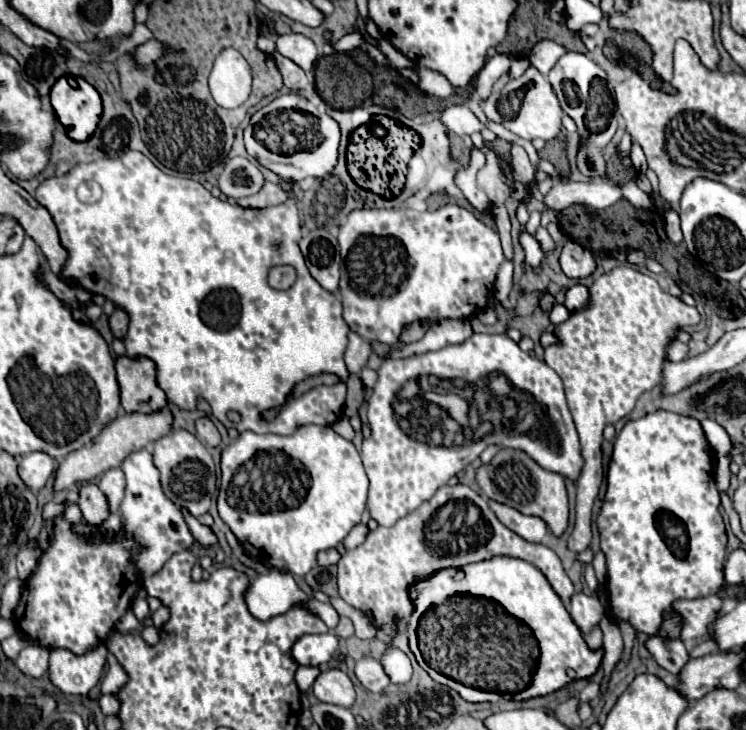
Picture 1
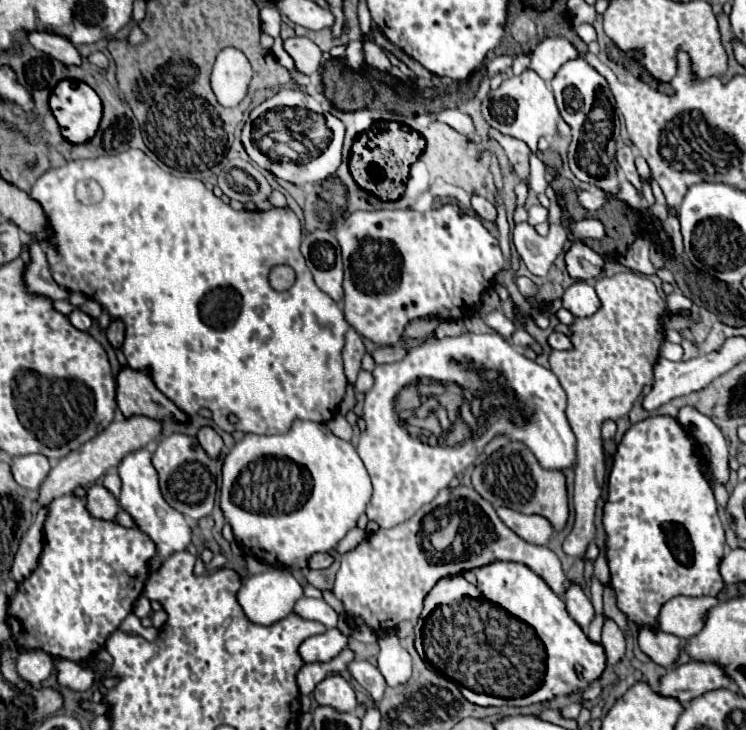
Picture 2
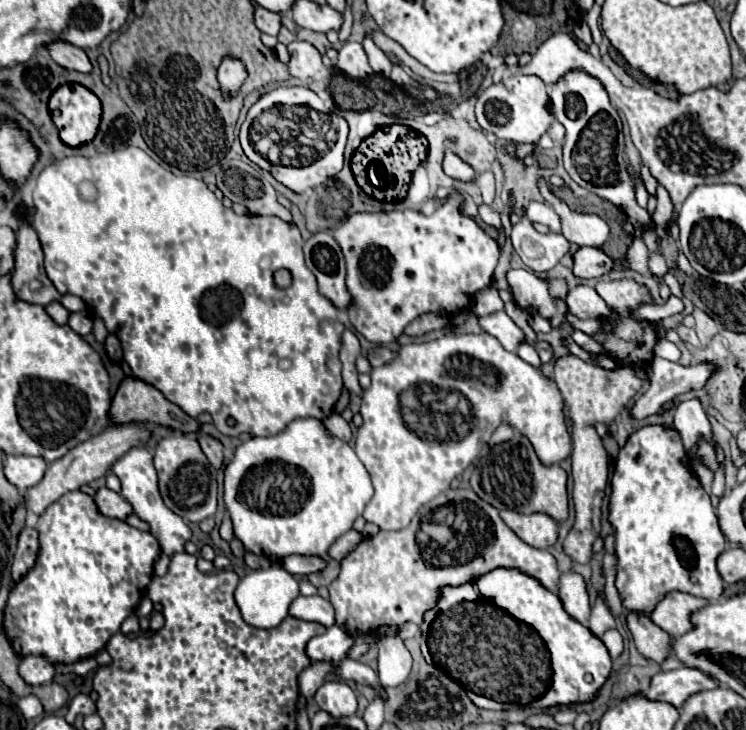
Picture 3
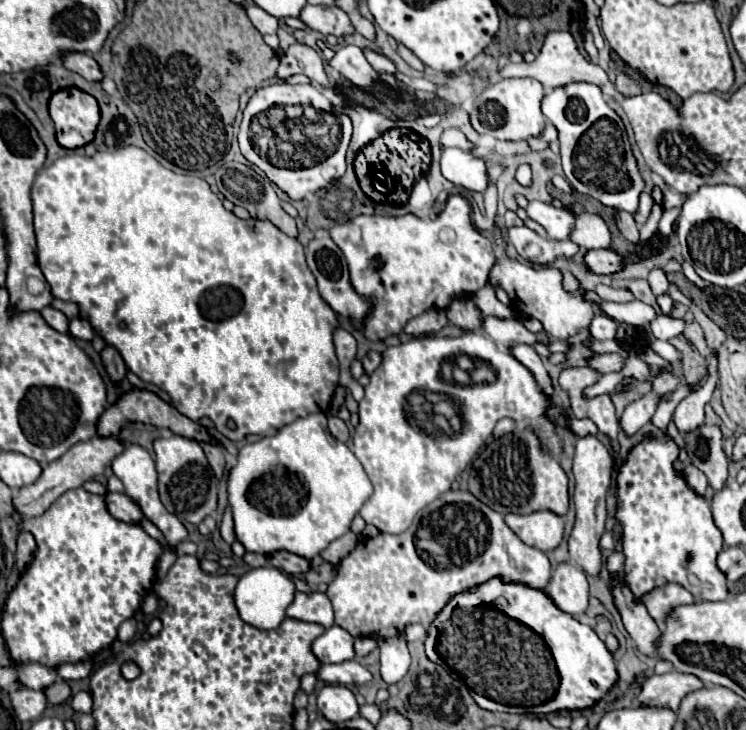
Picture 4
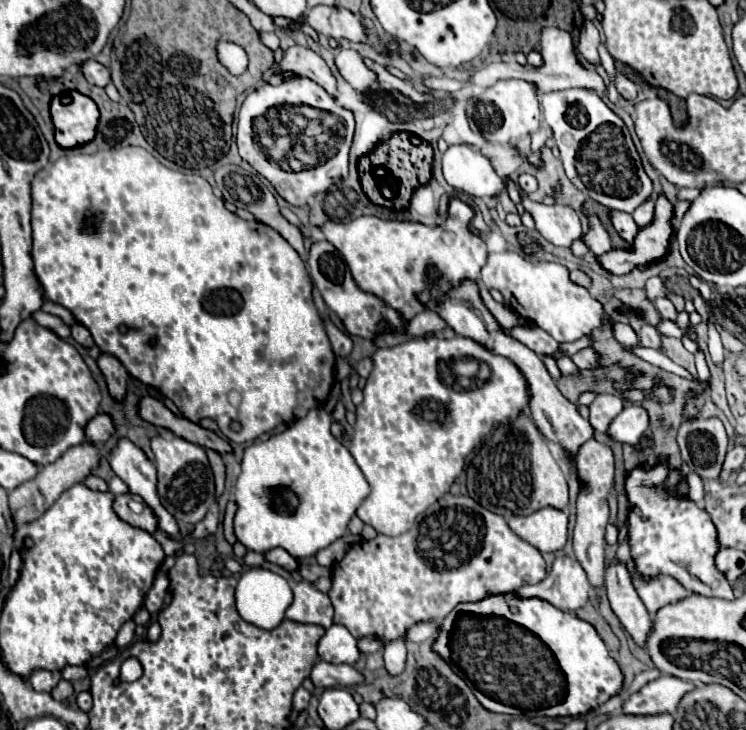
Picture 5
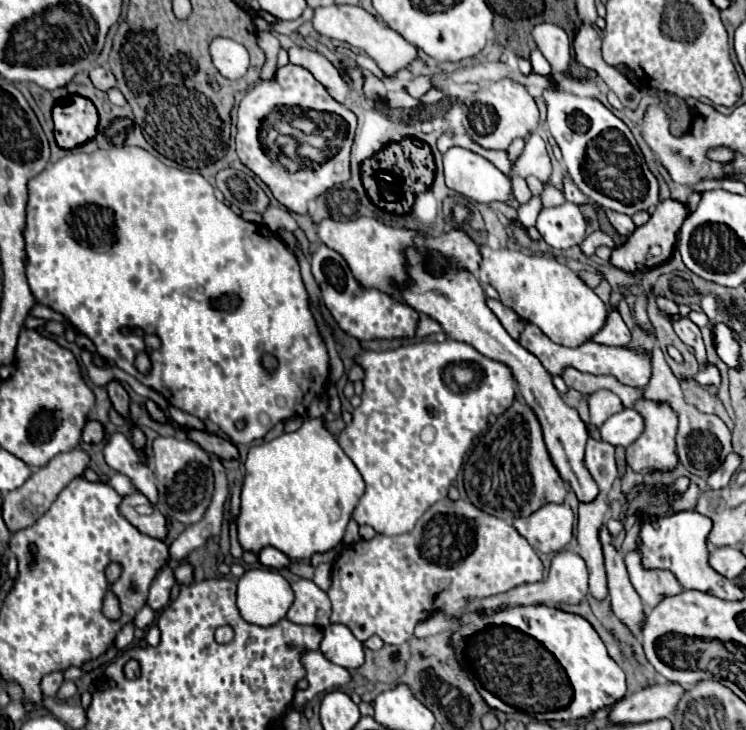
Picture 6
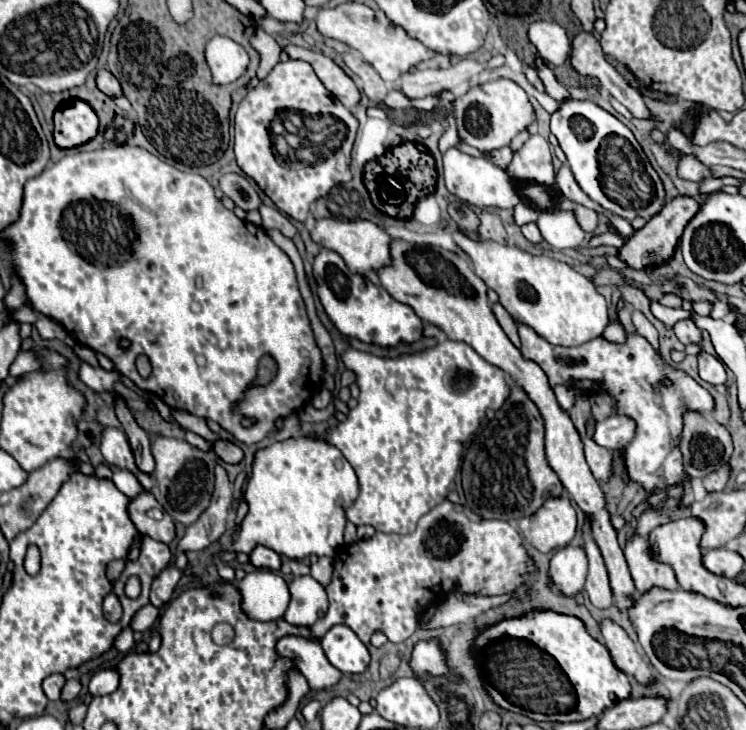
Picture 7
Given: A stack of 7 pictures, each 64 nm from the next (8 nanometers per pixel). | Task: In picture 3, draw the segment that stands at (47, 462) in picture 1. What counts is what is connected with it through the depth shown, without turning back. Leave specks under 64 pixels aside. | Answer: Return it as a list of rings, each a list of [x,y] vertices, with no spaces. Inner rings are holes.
[[[6,456],[2,470],[6,480],[24,492],[42,480],[46,466],[48,464],[44,460],[34,456]]]

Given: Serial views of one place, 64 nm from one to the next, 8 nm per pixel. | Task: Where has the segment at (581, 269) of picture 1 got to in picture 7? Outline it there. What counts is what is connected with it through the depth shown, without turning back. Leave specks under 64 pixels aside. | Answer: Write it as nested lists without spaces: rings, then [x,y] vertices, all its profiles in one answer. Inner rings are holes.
[[[678,196],[670,200],[664,206],[664,212],[660,212],[660,216],[654,216],[652,220],[648,220],[648,224],[642,230],[636,230],[630,236],[630,240],[620,248],[620,258],[634,270],[644,270],[664,264],[674,254],[674,246],[677,246],[686,224],[696,216],[698,210],[700,210],[700,202],[690,196]]]

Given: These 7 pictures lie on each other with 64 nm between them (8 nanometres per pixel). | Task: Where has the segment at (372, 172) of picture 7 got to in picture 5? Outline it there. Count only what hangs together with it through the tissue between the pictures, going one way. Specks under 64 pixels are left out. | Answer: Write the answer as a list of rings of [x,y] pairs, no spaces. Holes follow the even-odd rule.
[[[394,134],[358,160],[358,172],[362,188],[374,204],[400,212],[410,206],[416,188],[428,184],[432,178],[432,148],[414,134]]]

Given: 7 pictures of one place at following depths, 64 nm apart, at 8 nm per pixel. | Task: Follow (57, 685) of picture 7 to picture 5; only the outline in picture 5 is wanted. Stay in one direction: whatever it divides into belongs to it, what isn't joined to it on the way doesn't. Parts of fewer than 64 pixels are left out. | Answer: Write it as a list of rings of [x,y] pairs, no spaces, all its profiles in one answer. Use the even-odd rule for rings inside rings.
[[[40,670],[34,672],[30,676],[30,686],[38,692],[52,692],[52,688],[62,680],[60,672],[48,672],[48,670]]]

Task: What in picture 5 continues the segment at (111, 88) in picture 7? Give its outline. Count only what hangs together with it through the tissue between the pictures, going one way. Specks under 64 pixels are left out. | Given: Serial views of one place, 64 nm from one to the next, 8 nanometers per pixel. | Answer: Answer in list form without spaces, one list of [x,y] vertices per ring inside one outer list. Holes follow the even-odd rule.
[[[88,60],[88,64],[84,64],[82,72],[84,72],[86,80],[88,80],[90,84],[94,84],[94,86],[104,88],[106,84],[110,84],[110,82],[112,82],[110,70],[108,70],[106,66],[102,66],[102,64],[98,64],[98,62],[94,62],[94,60]]]

